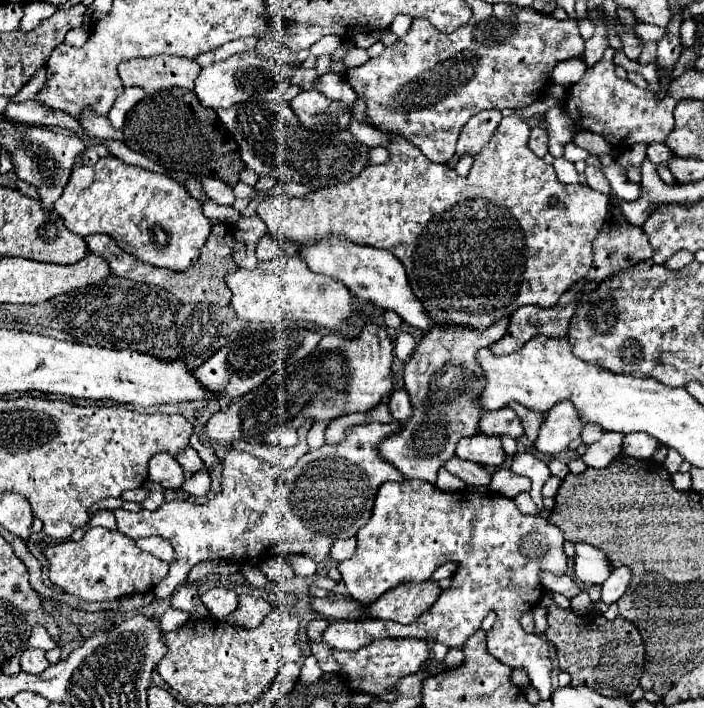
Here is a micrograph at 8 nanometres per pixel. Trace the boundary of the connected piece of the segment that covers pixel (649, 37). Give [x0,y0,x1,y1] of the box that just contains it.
[634,23,666,45]

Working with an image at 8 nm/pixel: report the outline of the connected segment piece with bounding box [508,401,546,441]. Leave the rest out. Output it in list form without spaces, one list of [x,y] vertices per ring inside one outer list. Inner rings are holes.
[[[512,401],[508,407],[518,413],[520,421],[522,421],[522,427],[524,427],[524,435],[526,435],[530,441],[534,441],[534,439],[538,437],[540,421],[542,421],[542,417],[544,417],[546,413],[536,413],[536,411],[526,409],[526,407],[522,407],[520,403],[514,403],[514,401]]]

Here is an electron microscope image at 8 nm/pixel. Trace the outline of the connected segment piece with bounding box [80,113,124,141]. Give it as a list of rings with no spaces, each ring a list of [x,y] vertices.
[[[84,113],[80,125],[84,127],[84,131],[90,137],[98,137],[98,139],[116,139],[116,141],[124,141],[122,131],[114,131],[108,117],[98,117],[94,113]]]

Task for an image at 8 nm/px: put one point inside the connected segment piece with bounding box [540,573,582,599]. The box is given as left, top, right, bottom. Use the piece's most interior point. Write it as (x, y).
(565, 585)

